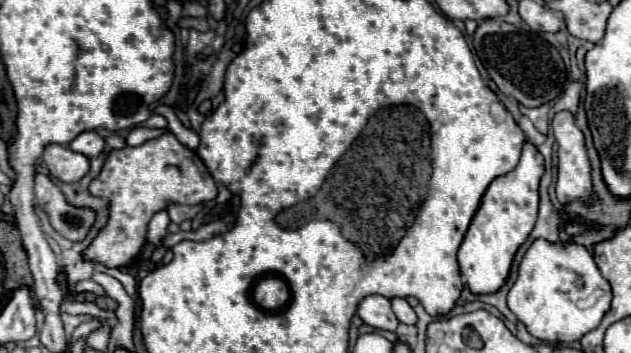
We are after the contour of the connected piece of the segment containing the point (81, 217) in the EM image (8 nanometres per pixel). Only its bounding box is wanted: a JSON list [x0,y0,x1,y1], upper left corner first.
[34,175,96,241]

